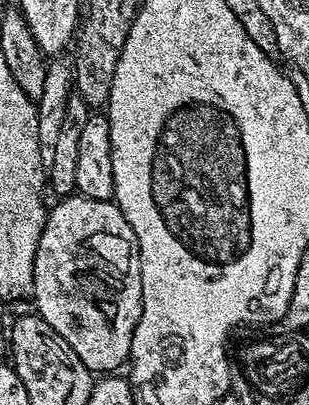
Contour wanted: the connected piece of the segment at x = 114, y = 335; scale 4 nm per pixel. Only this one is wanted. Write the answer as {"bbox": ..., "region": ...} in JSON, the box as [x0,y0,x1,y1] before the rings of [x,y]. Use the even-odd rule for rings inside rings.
{"bbox":[33,193,143,373],"region":[[[72,193],[62,196],[56,203],[59,204],[48,210],[45,229],[37,245],[37,257],[33,261],[34,310],[58,335],[69,341],[69,349],[81,357],[81,365],[93,373],[118,372],[118,367],[131,358],[133,337],[143,316],[137,237],[125,213],[121,213],[114,201],[93,201],[93,197]]]}

